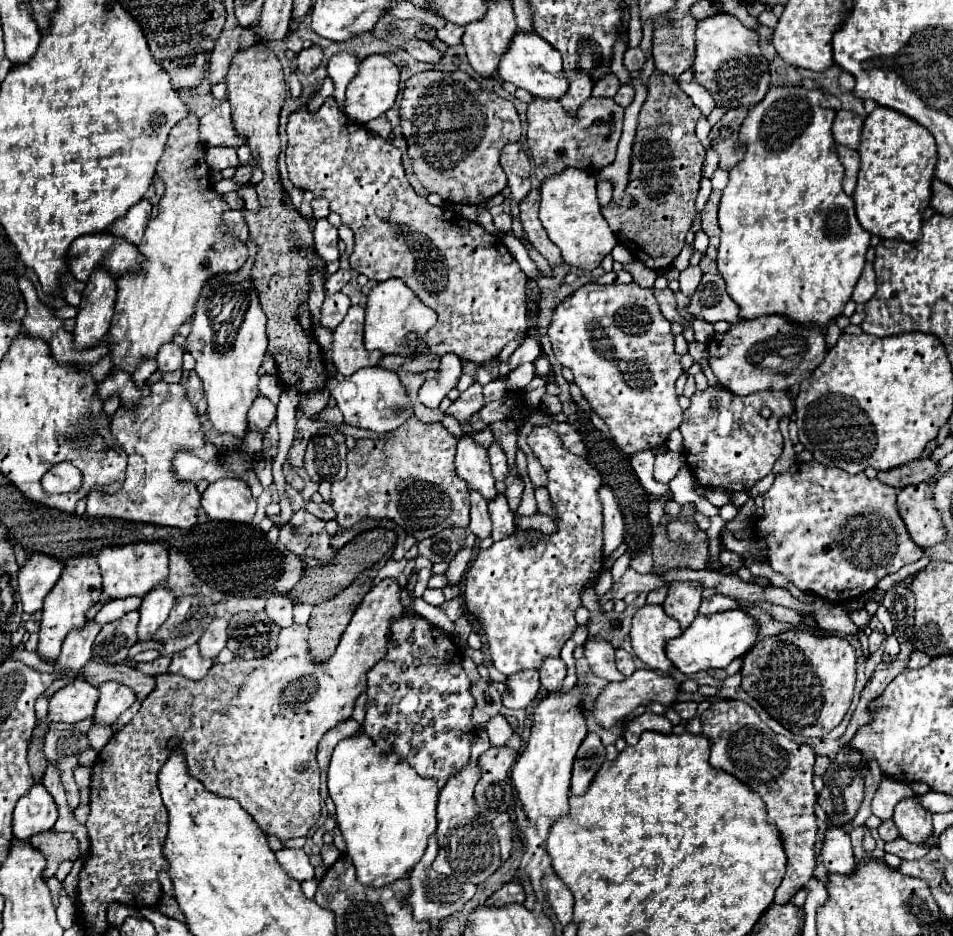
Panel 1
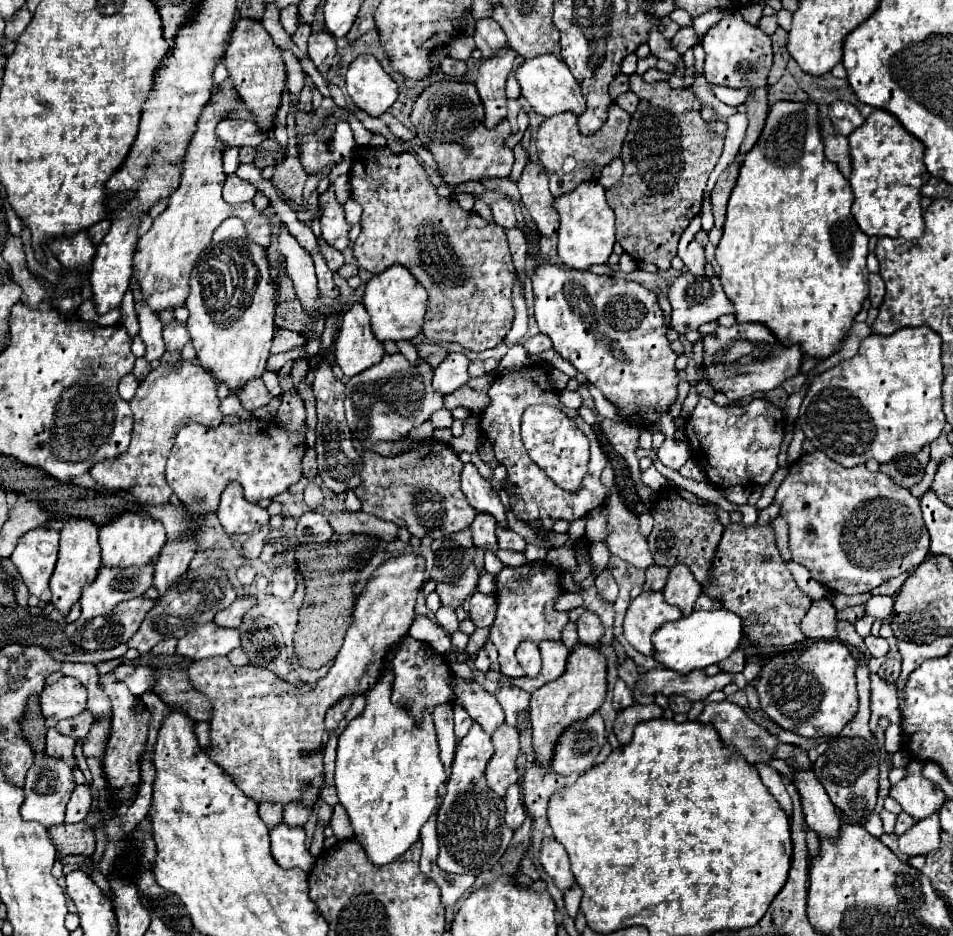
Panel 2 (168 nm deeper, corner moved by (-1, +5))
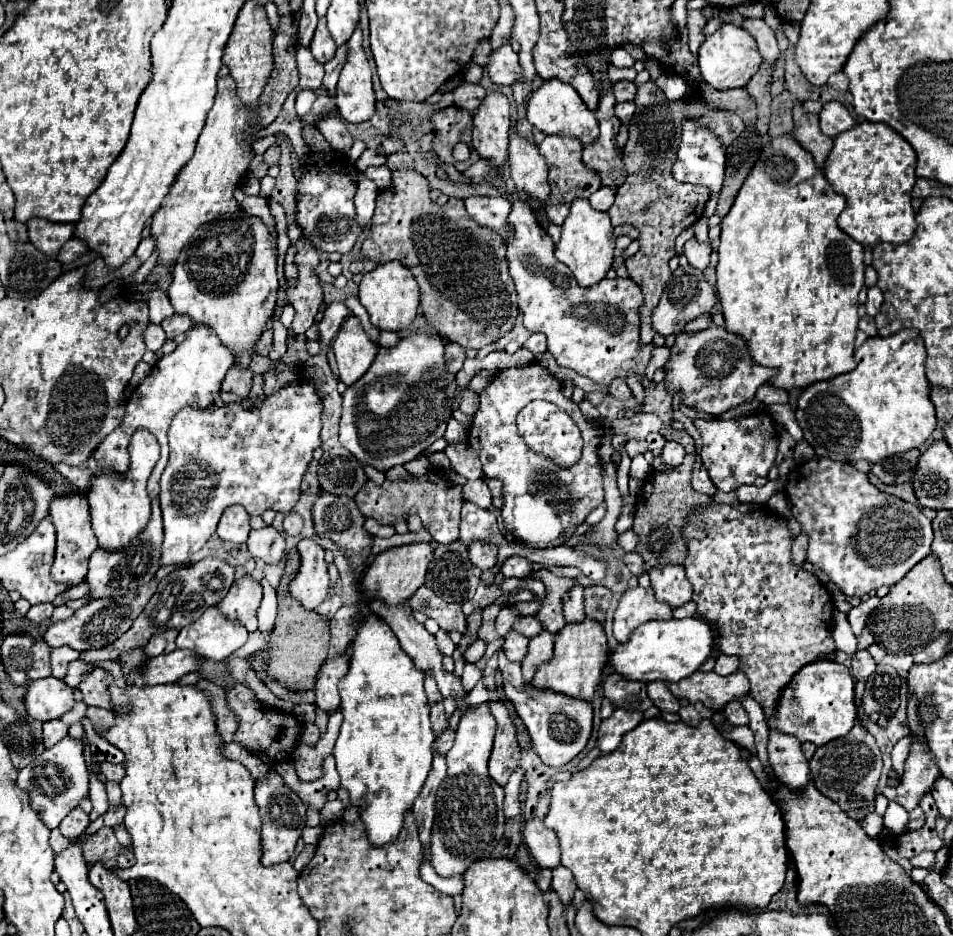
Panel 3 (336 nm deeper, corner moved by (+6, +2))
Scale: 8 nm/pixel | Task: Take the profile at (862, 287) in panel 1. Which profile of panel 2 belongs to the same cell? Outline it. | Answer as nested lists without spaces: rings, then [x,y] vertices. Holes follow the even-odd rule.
[[[870,273],[868,283],[870,283],[868,299],[870,299],[870,303],[872,303],[874,307],[878,307],[880,301],[882,301],[882,297],[884,297],[884,281],[882,281],[882,277],[880,277],[878,273]]]

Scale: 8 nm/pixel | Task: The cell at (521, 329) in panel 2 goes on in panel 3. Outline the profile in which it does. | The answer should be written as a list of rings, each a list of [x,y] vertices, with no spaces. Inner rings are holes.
[[[469,196],[465,198],[465,208],[469,212],[469,216],[473,216],[473,220],[485,224],[487,228],[493,228],[499,236],[503,236],[503,240],[509,238],[509,224],[507,224],[507,216],[511,212],[511,204],[507,198],[503,196]]]

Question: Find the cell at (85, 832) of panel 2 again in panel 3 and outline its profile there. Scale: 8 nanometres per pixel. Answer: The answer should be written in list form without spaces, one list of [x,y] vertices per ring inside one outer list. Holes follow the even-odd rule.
[[[101,828],[89,838],[81,838],[81,848],[89,864],[101,862],[107,868],[131,868],[135,864],[133,848],[121,846],[113,834],[113,828]]]

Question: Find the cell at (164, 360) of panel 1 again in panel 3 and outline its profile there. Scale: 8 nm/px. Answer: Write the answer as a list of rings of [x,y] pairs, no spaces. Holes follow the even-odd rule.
[[[173,314],[169,318],[165,318],[161,322],[165,334],[167,334],[167,340],[173,340],[177,334],[183,334],[191,328],[191,318],[185,316],[185,314]]]

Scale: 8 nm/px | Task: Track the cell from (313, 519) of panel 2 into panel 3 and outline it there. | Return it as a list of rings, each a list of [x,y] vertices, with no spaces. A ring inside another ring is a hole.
[[[301,540],[297,550],[301,554],[301,566],[297,578],[289,582],[289,594],[307,610],[315,610],[325,600],[329,588],[325,552],[313,540]]]

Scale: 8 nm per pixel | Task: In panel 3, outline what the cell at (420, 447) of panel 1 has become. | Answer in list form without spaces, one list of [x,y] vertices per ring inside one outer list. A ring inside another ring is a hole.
[[[429,472],[427,476],[411,482],[385,480],[381,486],[367,482],[361,492],[357,492],[355,500],[367,518],[375,518],[381,524],[393,524],[395,518],[407,518],[411,514],[417,514],[437,544],[451,544],[459,540],[459,512],[463,506],[461,486],[449,486],[439,472]]]

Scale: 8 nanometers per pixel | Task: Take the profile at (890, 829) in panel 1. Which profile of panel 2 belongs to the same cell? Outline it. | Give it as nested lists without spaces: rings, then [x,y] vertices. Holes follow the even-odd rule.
[[[904,811],[898,815],[898,819],[896,819],[896,827],[894,827],[894,835],[902,835],[902,833],[906,833],[910,827],[914,825],[914,821],[912,821],[912,817],[908,817]]]

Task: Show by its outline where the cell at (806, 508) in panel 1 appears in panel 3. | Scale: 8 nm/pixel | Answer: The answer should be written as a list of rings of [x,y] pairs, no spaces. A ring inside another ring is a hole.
[[[813,458],[797,466],[789,474],[785,492],[791,498],[793,516],[803,524],[803,530],[809,534],[807,560],[817,568],[825,570],[847,596],[865,596],[879,586],[897,584],[917,562],[921,562],[931,552],[933,526],[931,520],[921,512],[921,508],[893,494],[881,492],[869,482],[869,476],[865,472],[855,470],[847,462]]]

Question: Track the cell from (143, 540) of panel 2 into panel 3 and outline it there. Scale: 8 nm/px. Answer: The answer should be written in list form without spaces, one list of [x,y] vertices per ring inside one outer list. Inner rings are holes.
[[[139,428],[131,436],[127,448],[129,448],[129,470],[125,474],[93,476],[89,480],[89,490],[87,490],[87,500],[93,518],[93,532],[99,540],[99,546],[109,550],[125,548],[125,544],[129,544],[129,540],[147,526],[151,516],[151,500],[145,492],[145,484],[153,466],[159,460],[159,442],[147,428]]]

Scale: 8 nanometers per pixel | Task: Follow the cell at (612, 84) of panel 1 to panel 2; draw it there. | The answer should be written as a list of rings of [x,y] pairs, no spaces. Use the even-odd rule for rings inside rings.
[[[618,73],[616,77],[614,77],[614,81],[610,83],[610,87],[608,87],[608,93],[612,95],[612,99],[616,99],[620,93],[624,93],[624,91],[628,91],[628,75],[624,75],[624,73]]]

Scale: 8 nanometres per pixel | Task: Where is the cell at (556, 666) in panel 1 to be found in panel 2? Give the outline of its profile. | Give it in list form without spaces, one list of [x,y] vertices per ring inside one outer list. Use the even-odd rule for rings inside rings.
[[[542,641],[540,643],[540,653],[542,653],[542,669],[538,673],[536,679],[512,679],[512,685],[532,693],[536,687],[542,687],[544,683],[548,681],[554,681],[558,679],[564,669],[566,669],[566,661],[568,661],[568,655],[570,651],[562,645],[562,643],[556,643],[556,641]]]

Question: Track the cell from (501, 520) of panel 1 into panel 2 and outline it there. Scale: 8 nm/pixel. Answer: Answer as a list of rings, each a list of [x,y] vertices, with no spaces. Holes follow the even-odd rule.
[[[496,527],[496,537],[498,537],[498,547],[500,549],[514,549],[514,551],[524,551],[526,549],[526,541],[522,539],[520,533],[512,531],[510,527]]]

